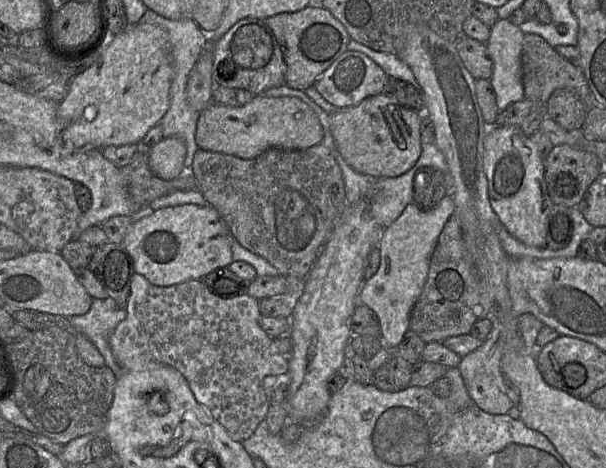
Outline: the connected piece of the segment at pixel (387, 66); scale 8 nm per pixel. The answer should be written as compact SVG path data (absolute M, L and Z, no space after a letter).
M352 39L348 43L348 50L357 51L365 54L377 65L379 65L389 77L394 77L396 79L404 80L413 84L419 89L424 98L424 94L419 87L412 70L395 54L374 51Z

